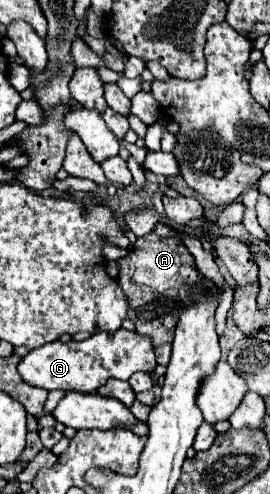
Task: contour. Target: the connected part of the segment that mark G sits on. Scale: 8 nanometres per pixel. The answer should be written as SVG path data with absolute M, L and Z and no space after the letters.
M120 328L112 336L108 336L106 332L98 332L82 342L70 340L62 344L60 340L54 340L42 348L28 352L18 364L20 376L30 386L44 390L78 390L78 392L96 392L96 388L106 384L106 380L110 378L128 380L134 372L152 374L154 368L156 358L152 340L134 330L124 328Z

